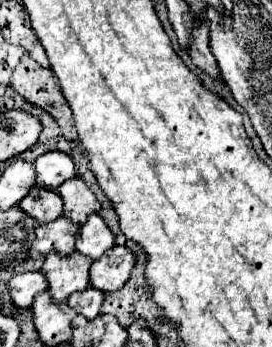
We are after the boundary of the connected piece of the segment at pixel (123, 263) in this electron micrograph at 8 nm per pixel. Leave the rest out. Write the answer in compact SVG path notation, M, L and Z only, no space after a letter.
M115 246L91 264L89 284L101 292L115 292L127 282L135 264L137 258L127 246Z

